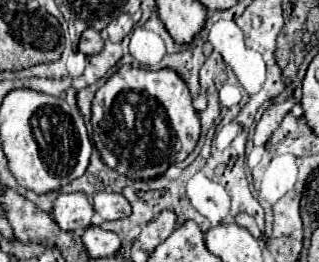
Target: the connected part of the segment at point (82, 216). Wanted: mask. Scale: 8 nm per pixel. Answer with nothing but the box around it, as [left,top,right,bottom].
[53,193,93,231]

